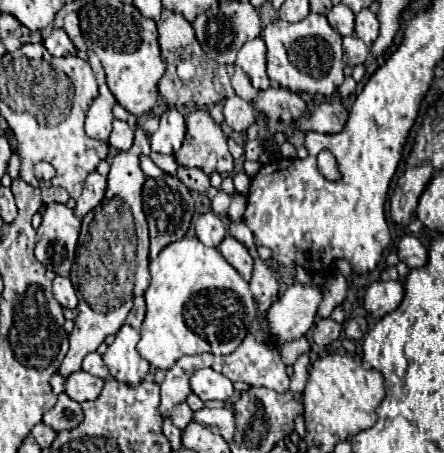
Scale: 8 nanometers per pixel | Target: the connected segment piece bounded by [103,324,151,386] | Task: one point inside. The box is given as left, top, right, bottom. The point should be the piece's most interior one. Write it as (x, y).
(125, 365)

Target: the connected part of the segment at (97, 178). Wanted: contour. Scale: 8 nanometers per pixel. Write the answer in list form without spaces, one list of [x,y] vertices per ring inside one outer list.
[[[91,172],[85,180],[83,194],[77,198],[75,214],[79,218],[83,218],[87,212],[91,212],[95,206],[99,206],[105,196],[105,190],[107,190],[107,176],[101,176],[99,172]]]

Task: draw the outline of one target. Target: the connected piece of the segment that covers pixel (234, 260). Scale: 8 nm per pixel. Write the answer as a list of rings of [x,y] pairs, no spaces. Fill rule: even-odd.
[[[227,236],[221,246],[219,246],[223,258],[249,282],[253,276],[253,258],[247,250],[245,244],[241,244],[239,240],[235,240],[233,236]]]

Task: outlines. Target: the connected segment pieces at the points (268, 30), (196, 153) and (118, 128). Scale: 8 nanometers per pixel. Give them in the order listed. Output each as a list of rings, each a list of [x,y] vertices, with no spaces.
[[[311,12],[297,24],[275,20],[265,26],[261,38],[267,46],[267,74],[281,88],[287,88],[291,92],[331,96],[341,86],[345,68],[341,36],[329,26],[325,16]]]
[[[207,110],[189,112],[185,118],[185,140],[175,154],[177,164],[201,168],[205,174],[231,172],[233,156],[227,148],[227,136],[213,122]]]
[[[113,120],[113,132],[109,136],[109,144],[115,150],[129,150],[133,144],[133,130],[129,126],[129,122],[121,122],[121,120]]]

